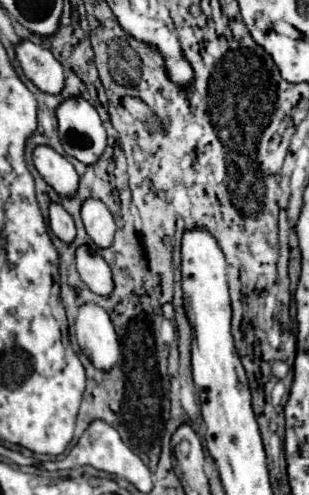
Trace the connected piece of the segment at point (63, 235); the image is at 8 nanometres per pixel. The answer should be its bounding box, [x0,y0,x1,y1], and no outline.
[49,203,75,245]

